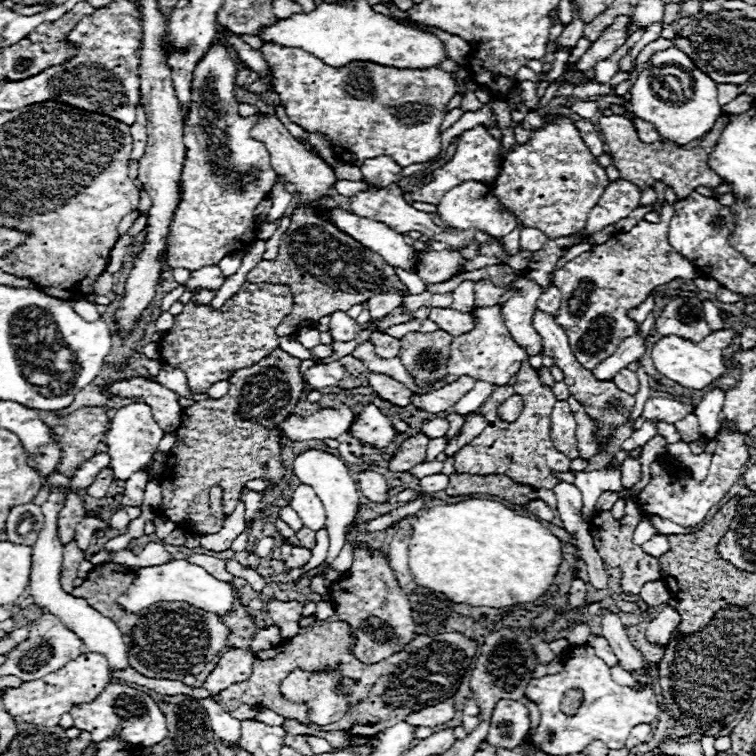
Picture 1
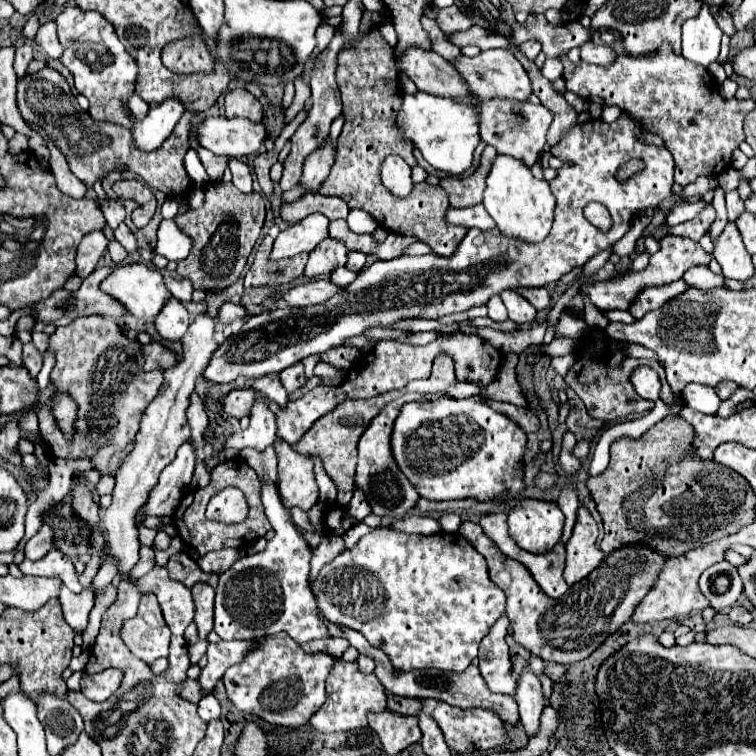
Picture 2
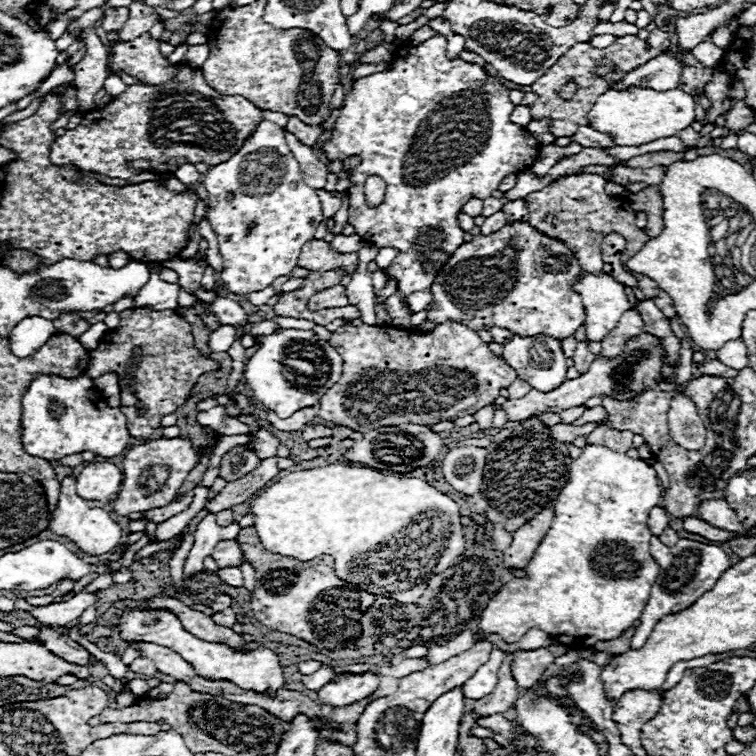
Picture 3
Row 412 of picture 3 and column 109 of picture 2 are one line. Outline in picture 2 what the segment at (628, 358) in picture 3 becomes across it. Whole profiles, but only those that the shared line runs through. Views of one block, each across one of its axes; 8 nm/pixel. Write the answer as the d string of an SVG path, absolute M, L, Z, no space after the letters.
M208 312L196 314L186 336L182 338L182 358L172 368L164 370L162 388L142 414L140 432L136 434L136 446L118 466L116 488L112 492L114 500L104 510L102 526L106 528L106 540L110 544L110 560L116 558L120 562L122 578L128 578L126 576L128 570L134 568L134 564L140 558L138 528L134 524L134 512L138 512L138 508L142 506L142 500L146 500L146 492L150 492L150 488L154 488L154 484L158 482L158 472L162 472L162 468L166 468L166 464L174 460L178 446L190 438L190 426L186 418L186 410L190 406L190 394L194 390L196 378L204 372L216 348L218 344L214 340L214 318Z

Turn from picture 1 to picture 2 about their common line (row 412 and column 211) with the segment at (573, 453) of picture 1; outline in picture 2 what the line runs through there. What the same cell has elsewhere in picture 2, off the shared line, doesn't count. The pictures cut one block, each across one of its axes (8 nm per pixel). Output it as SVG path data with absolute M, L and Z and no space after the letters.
M224 548L224 550L214 550L202 558L196 560L198 568L206 573L222 574L226 572L236 560L240 558L240 552L234 548Z

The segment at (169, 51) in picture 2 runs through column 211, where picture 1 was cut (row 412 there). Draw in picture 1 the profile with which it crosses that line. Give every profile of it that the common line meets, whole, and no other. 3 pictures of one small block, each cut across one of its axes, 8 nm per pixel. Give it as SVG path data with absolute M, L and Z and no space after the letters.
M88 384L84 390L80 390L76 394L76 398L72 400L72 406L68 406L64 410L58 410L56 414L60 418L64 418L64 416L72 414L74 410L78 410L82 406L108 406L108 404L110 404L110 398L106 394L102 394L102 392L98 392L98 386L96 384Z

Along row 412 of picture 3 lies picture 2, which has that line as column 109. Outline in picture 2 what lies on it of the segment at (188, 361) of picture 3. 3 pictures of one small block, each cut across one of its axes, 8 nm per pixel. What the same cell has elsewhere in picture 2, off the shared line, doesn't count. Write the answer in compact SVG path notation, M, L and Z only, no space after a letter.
M50 66L18 80L18 108L26 122L34 122L46 128L56 146L66 154L72 166L72 174L80 178L86 186L92 186L98 176L112 172L118 164L124 164L130 172L136 172L152 190L160 190L166 196L178 198L180 194L188 194L190 190L190 180L182 160L190 148L188 134L192 112L184 112L182 120L176 124L174 132L162 142L162 146L158 146L154 152L142 152L134 146L130 130L116 124L98 122L88 112L84 112L78 106L76 96L72 94L66 78Z

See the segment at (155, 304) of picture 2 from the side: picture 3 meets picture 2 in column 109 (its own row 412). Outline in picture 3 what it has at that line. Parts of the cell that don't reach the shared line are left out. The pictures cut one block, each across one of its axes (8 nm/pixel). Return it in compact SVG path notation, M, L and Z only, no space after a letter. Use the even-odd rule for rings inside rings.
M280 328L278 332L274 334L268 334L268 336L258 336L258 342L260 342L260 348L254 352L254 356L246 362L246 368L244 368L244 378L246 378L246 384L252 388L254 392L254 398L260 400L262 404L266 404L270 410L274 410L280 418L288 418L292 416L296 410L302 410L304 406L314 406L318 404L318 400L324 396L324 392L328 388L332 388L340 376L342 376L342 358L340 354L324 340L320 340L312 330L296 330L296 328ZM300 342L302 344L310 344L310 352L314 354L314 362L318 360L318 366L320 364L328 364L330 366L330 372L328 374L318 374L318 390L316 392L304 392L300 388L294 388L284 376L282 376L282 370L284 370L284 356L286 356L286 348L288 344L294 344Z

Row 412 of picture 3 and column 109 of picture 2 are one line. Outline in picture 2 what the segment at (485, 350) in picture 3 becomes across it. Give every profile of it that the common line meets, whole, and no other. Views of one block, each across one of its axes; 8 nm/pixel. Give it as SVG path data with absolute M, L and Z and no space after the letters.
M86 316L74 320L74 324L56 328L56 332L50 336L50 348L56 352L56 366L50 378L56 382L56 390L66 390L74 396L78 402L78 420L74 424L74 440L66 442L52 416L50 400L42 404L38 422L44 444L50 448L54 458L78 460L90 456L102 476L114 476L118 462L126 456L126 428L134 428L138 412L146 408L146 404L136 400L136 388L152 388L152 384L162 384L164 370L144 372L144 358L138 342L128 340L124 330L106 316Z

